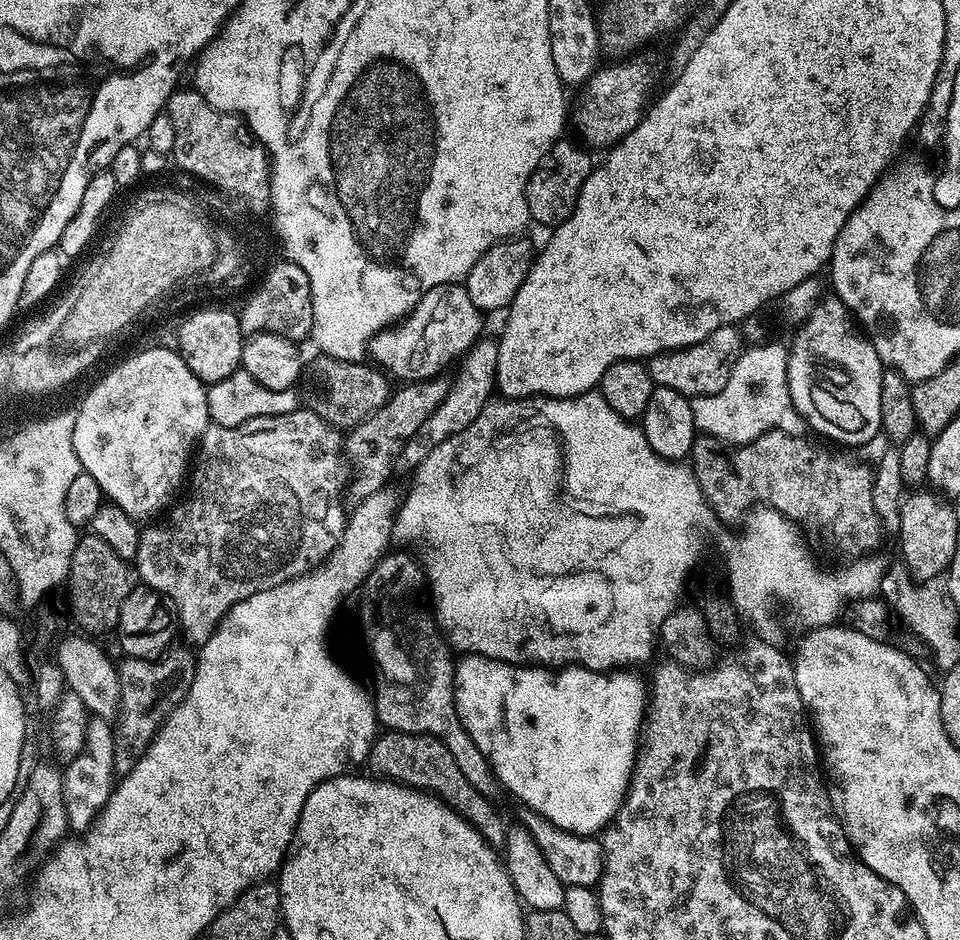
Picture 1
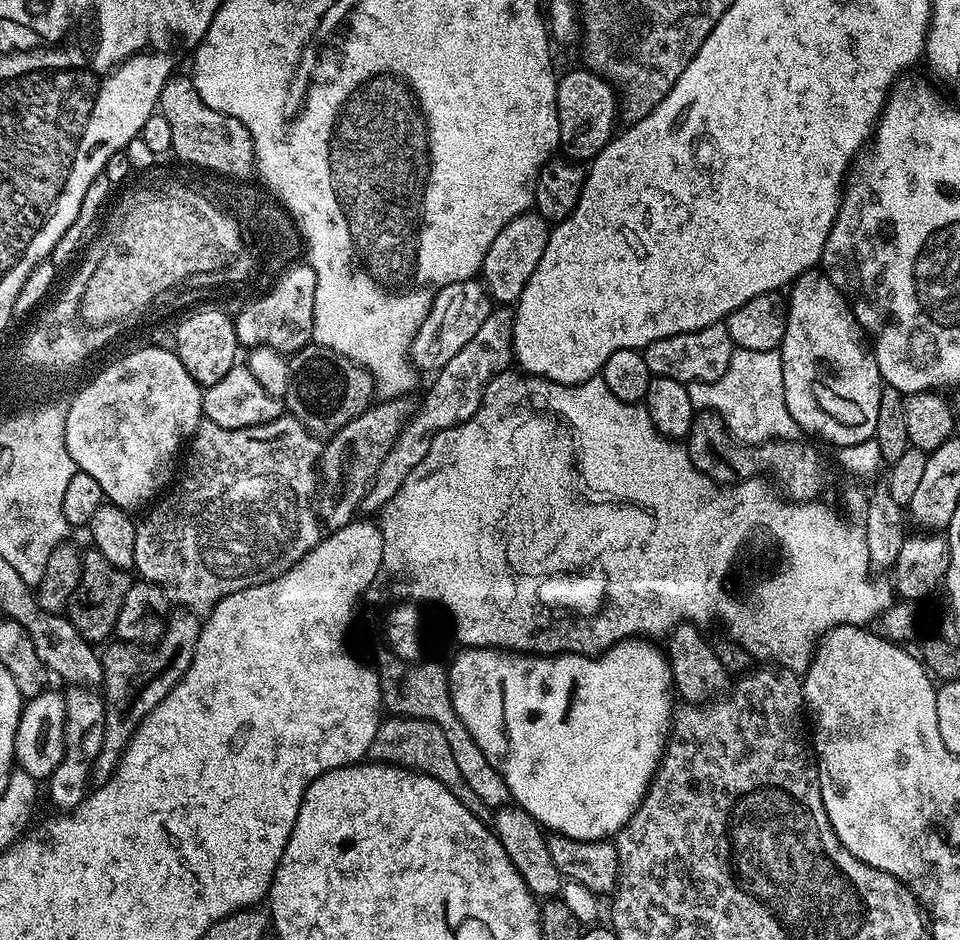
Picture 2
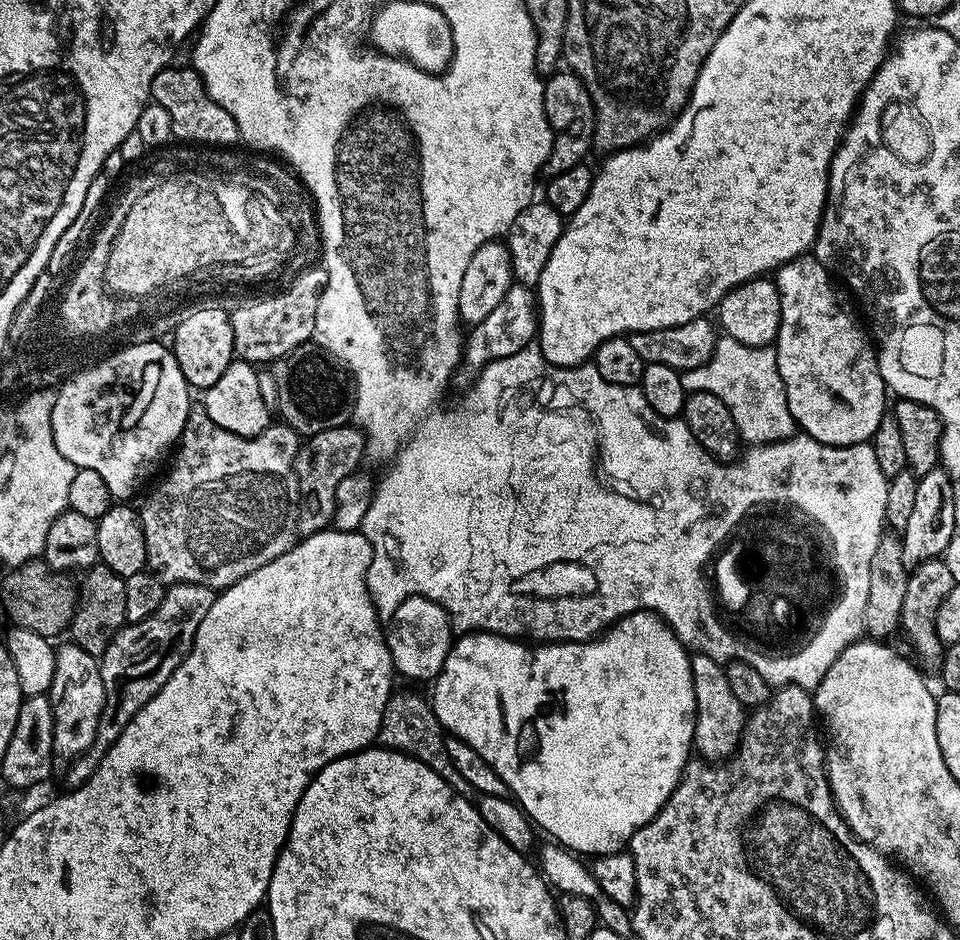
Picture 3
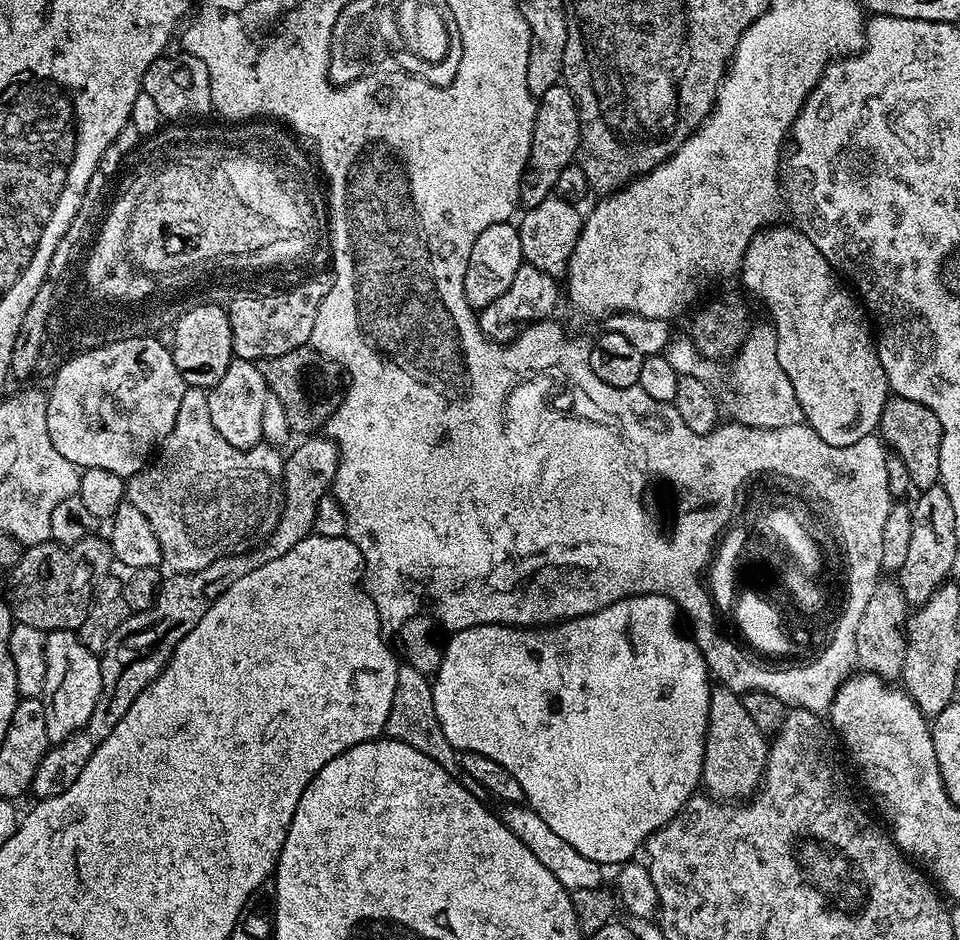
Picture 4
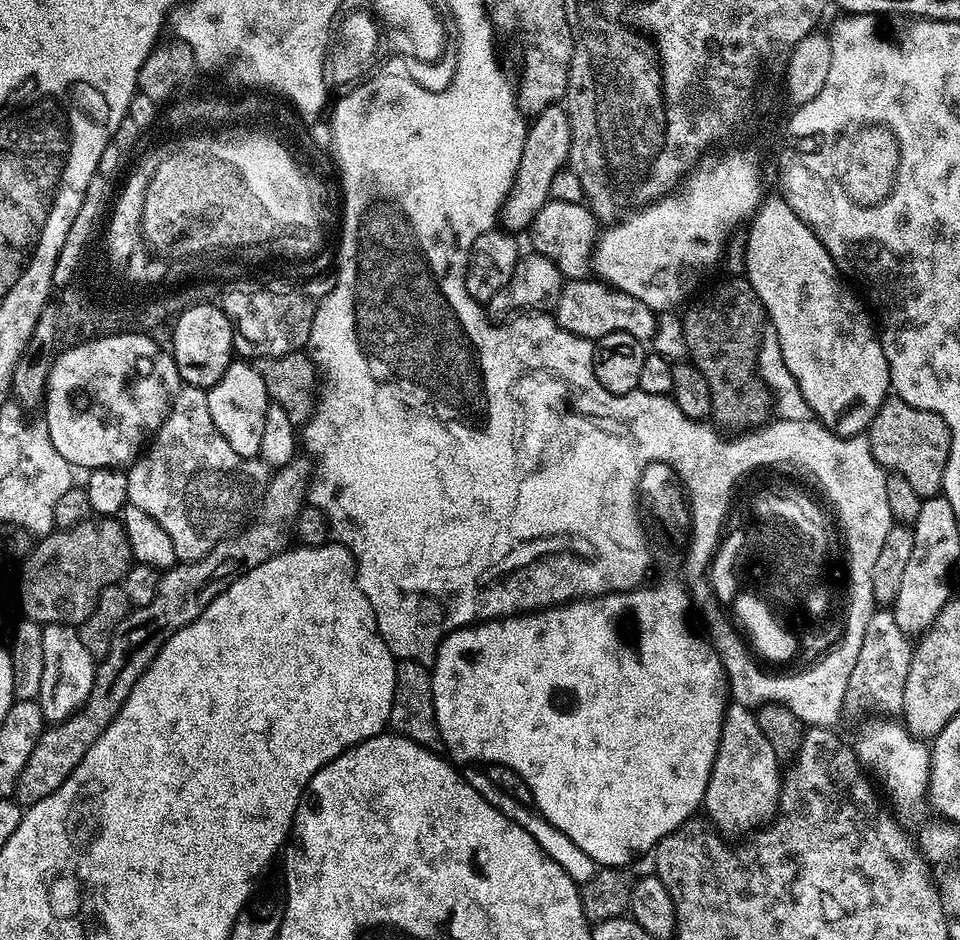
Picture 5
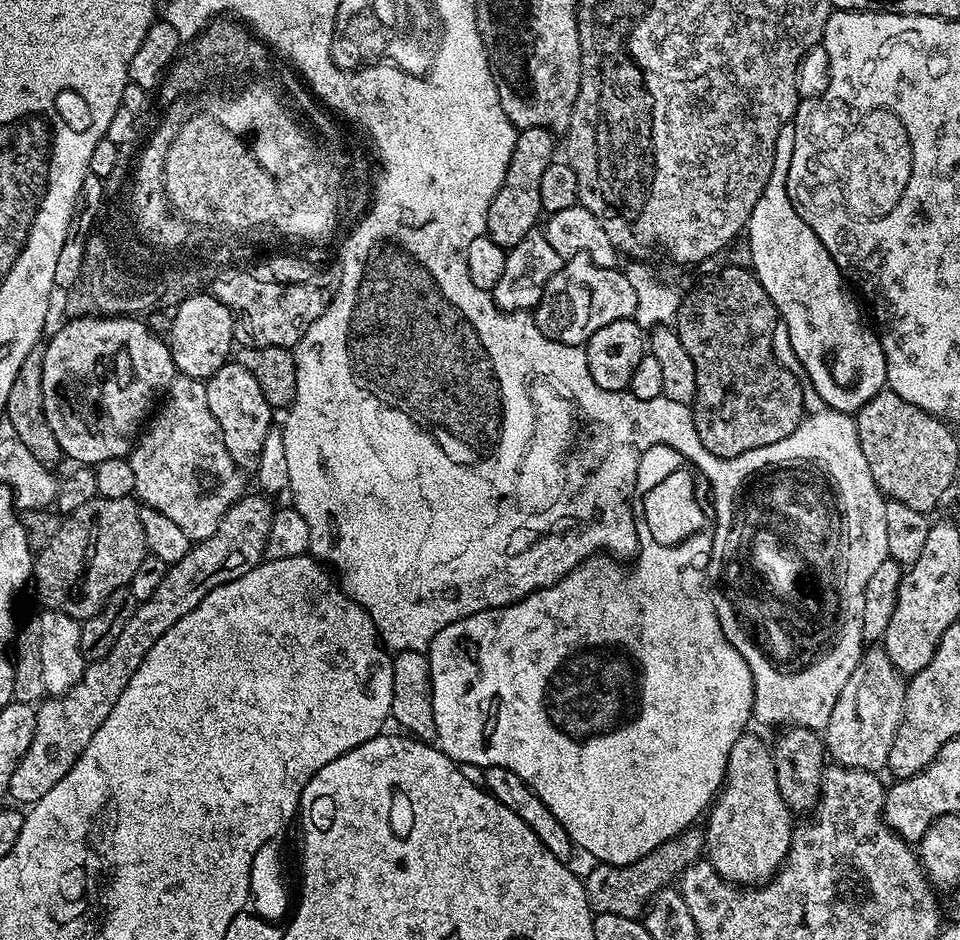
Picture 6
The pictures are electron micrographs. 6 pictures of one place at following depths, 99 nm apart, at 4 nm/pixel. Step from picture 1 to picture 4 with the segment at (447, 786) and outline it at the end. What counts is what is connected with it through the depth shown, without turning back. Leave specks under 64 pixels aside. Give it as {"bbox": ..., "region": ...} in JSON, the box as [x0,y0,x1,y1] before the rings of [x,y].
{"bbox":[384,662,458,772],"region":[[[407,662],[401,663],[398,667],[398,682],[394,686],[394,702],[390,702],[390,714],[386,718],[384,732],[387,739],[406,742],[406,746],[414,746],[414,750],[426,754],[448,772],[457,771],[458,753],[446,738],[446,734],[442,734],[442,726],[434,710],[432,680]]]}

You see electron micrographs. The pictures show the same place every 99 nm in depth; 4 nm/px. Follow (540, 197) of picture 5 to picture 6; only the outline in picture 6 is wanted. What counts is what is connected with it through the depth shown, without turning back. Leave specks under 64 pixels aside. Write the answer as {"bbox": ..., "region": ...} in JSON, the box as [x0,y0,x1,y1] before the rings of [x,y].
{"bbox":[485,128,557,249],"region":[[[526,128],[517,135],[506,178],[498,194],[494,194],[486,214],[485,233],[491,240],[498,242],[498,246],[510,249],[537,227],[536,219],[542,216],[539,200],[542,174],[546,174],[546,166],[550,166],[554,160],[552,147],[555,144],[557,147],[557,137],[546,128]]]}

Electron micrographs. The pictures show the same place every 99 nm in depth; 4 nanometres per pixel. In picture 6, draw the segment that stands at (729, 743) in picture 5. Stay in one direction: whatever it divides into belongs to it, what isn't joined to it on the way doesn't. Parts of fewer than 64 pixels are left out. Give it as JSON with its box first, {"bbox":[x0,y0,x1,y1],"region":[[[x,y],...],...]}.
{"bbox":[706,734,794,886],"region":[[[751,734],[734,742],[722,791],[711,805],[707,820],[706,858],[729,884],[759,886],[780,871],[792,845],[794,814],[778,790],[772,749],[767,743]]]}

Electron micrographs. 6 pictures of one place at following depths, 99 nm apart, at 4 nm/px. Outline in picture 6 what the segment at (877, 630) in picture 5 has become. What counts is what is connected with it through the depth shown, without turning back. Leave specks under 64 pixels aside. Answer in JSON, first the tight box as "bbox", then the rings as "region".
{"bbox":[822,647,905,773],"region":[[[869,647],[854,674],[850,674],[850,682],[842,686],[842,694],[834,702],[834,714],[830,714],[830,722],[822,729],[827,755],[844,768],[874,773],[887,769],[890,746],[894,746],[904,713],[905,687],[905,677],[890,662],[883,647]]]}

